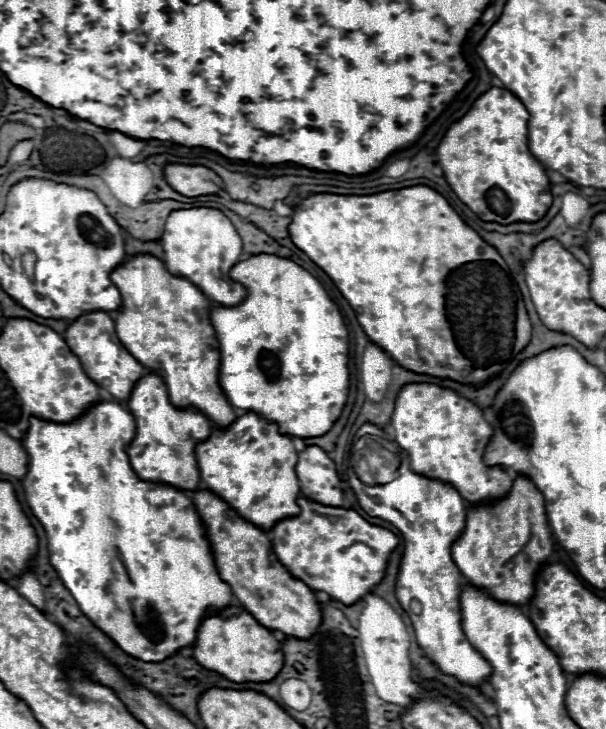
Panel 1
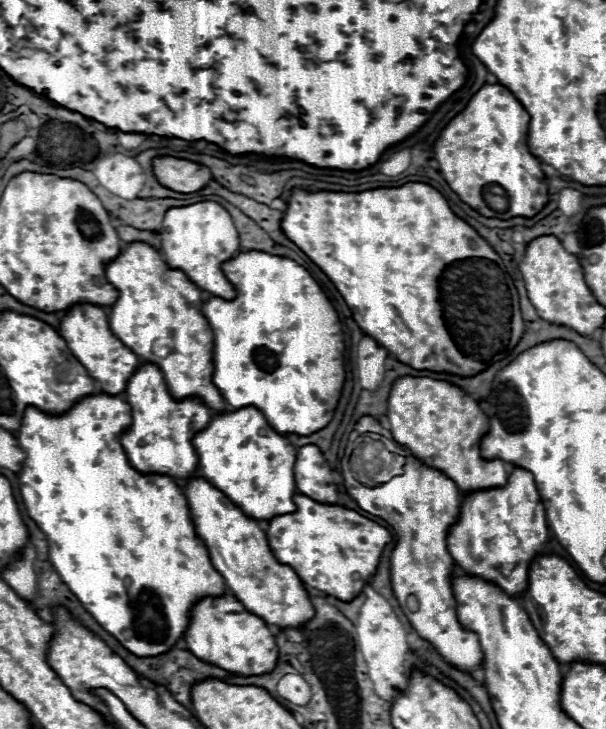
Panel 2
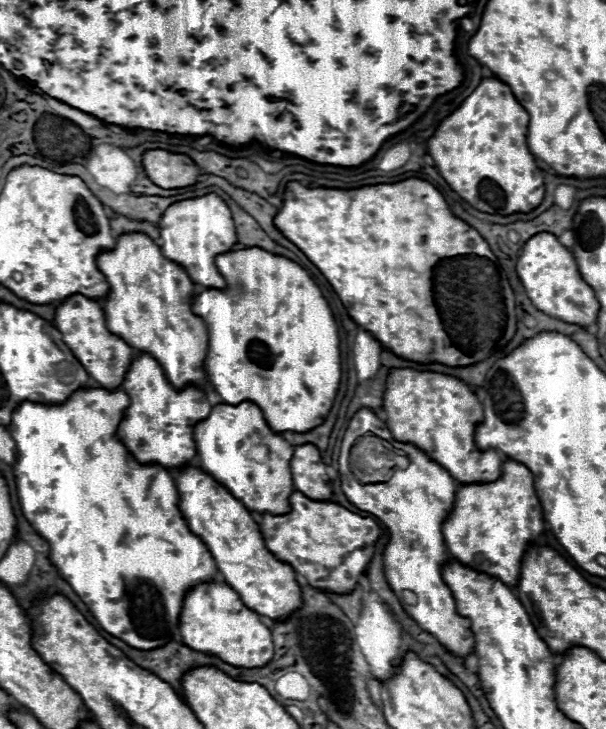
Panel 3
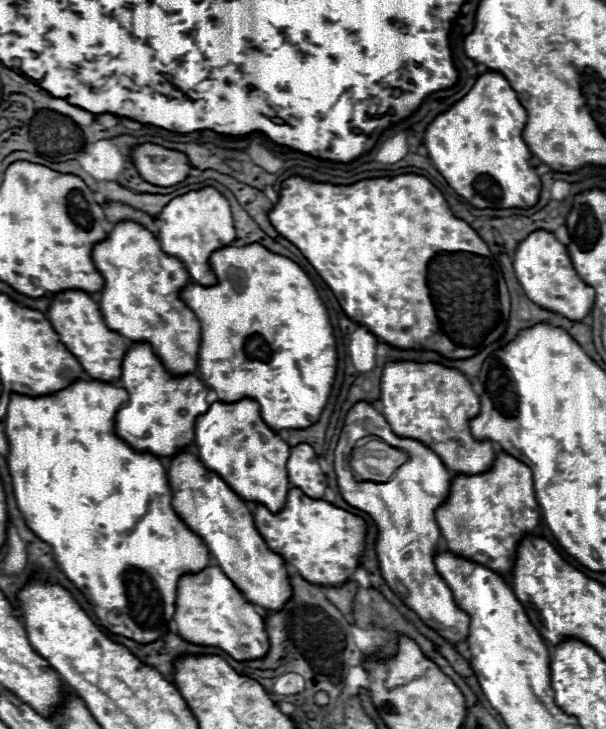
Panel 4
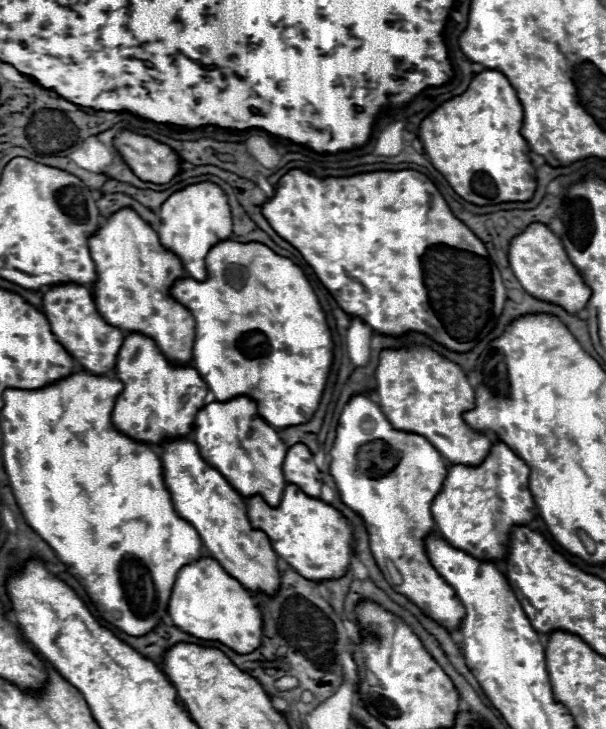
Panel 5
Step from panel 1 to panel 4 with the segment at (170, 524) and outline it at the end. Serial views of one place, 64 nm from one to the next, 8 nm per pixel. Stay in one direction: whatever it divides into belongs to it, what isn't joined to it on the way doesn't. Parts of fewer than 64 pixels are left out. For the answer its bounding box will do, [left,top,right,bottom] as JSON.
[2,380,210,644]

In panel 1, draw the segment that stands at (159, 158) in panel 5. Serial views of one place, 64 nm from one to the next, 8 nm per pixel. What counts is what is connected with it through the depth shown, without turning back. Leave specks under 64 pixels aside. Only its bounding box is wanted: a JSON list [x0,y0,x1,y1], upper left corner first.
[164,164,224,196]

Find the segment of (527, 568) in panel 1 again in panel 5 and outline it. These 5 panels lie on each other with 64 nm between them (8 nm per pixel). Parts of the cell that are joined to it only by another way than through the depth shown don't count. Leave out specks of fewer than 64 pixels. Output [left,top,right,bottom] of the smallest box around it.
[432,440,536,564]

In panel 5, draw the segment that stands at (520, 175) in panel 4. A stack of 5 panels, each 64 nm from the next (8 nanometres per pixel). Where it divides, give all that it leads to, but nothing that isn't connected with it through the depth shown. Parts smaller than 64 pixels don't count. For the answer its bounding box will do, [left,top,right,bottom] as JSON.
[420,70,536,206]

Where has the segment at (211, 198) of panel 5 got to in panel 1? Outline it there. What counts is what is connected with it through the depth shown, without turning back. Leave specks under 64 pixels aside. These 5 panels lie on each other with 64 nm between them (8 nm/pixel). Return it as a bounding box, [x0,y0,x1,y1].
[160,208,246,306]

